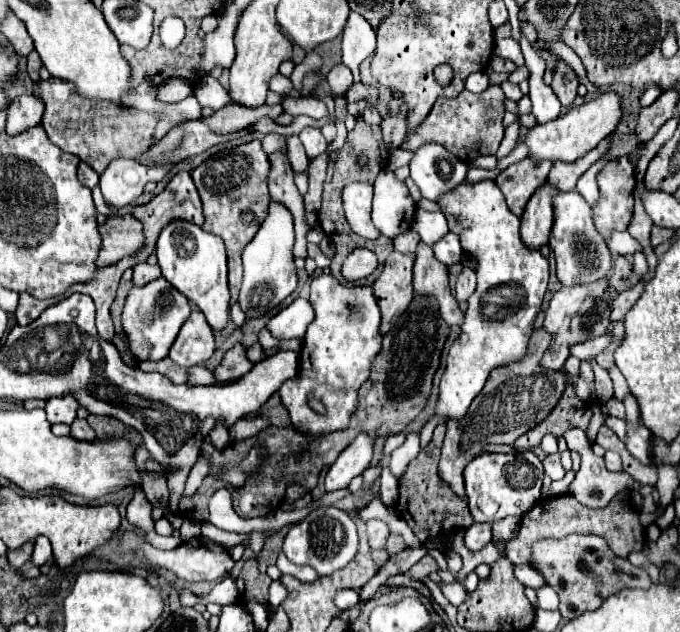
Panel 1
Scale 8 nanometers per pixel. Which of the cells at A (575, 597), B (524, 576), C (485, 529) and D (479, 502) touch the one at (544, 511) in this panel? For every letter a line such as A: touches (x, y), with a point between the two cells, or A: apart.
A: touches (578, 533)
B: touches (523, 564)
C: apart
D: touches (529, 508)

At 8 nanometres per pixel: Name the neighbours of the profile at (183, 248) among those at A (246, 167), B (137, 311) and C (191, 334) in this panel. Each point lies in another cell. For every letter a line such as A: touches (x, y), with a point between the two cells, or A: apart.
A: touches (226, 260)
B: touches (176, 288)
C: touches (206, 320)

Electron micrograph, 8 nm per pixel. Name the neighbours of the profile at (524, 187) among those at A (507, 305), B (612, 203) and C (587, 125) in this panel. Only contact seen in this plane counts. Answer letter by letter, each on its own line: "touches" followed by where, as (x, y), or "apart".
A: touches (505, 200)
B: apart
C: touches (538, 163)

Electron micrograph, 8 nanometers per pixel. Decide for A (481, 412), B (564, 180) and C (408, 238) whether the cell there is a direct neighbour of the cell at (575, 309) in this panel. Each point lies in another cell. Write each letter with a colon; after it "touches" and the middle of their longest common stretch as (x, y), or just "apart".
A: touches (548, 349)
B: apart
C: apart

